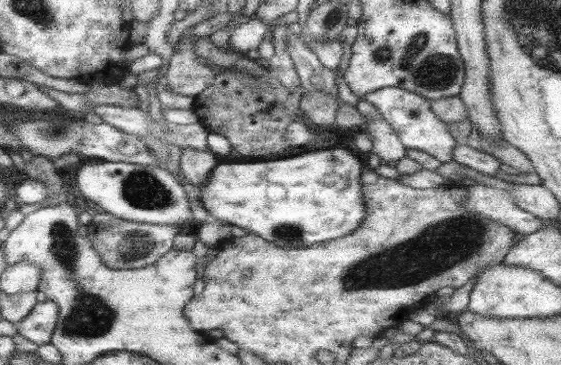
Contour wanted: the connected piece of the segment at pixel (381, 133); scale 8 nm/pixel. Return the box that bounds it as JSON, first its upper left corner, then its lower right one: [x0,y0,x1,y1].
[356,100,406,164]

